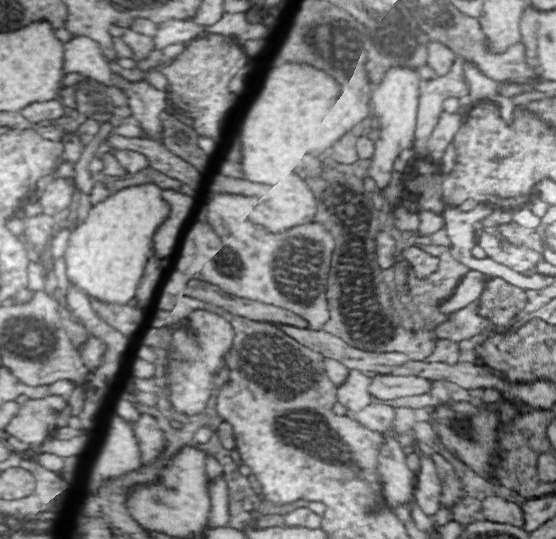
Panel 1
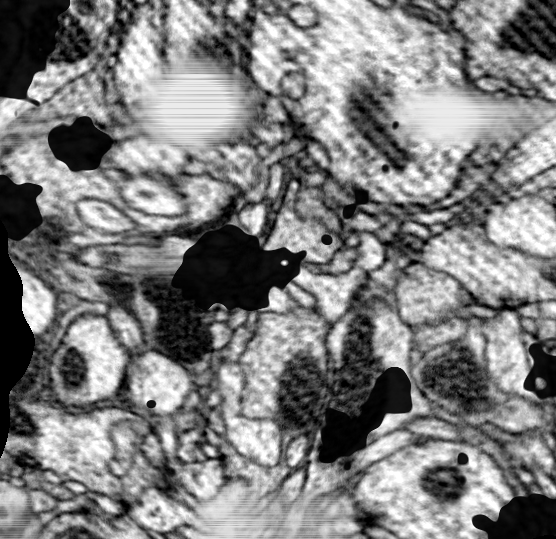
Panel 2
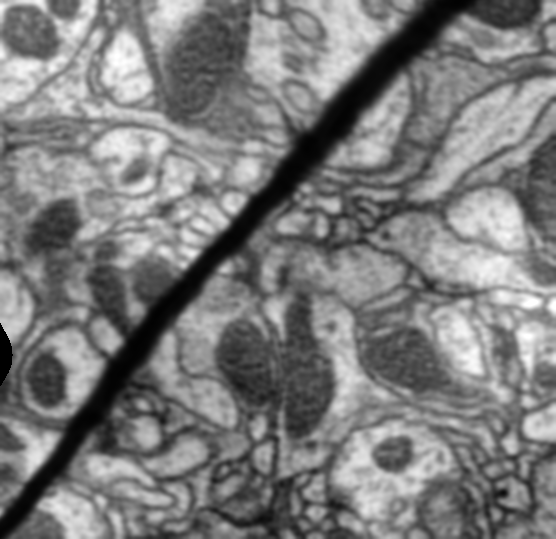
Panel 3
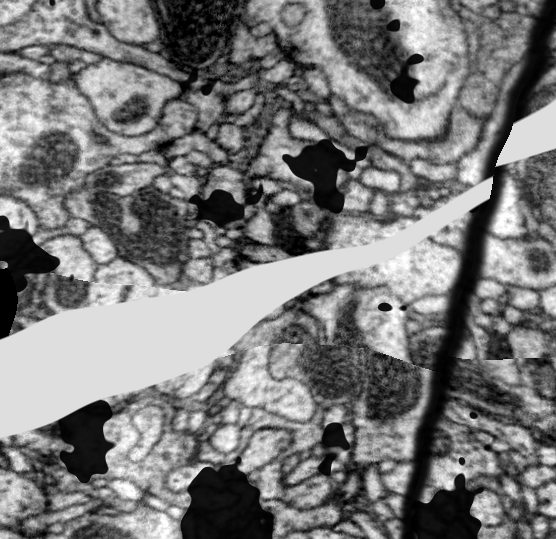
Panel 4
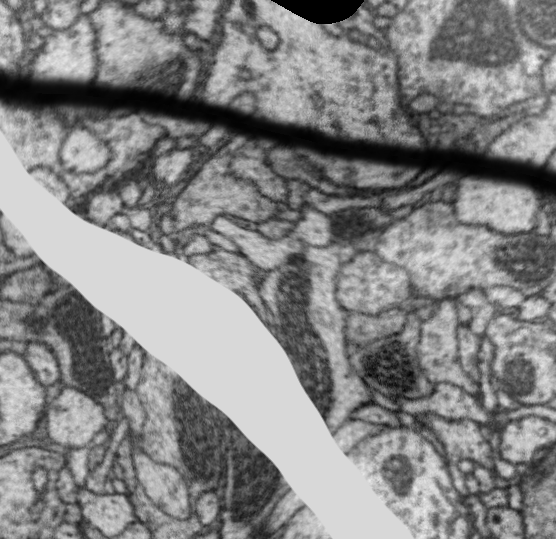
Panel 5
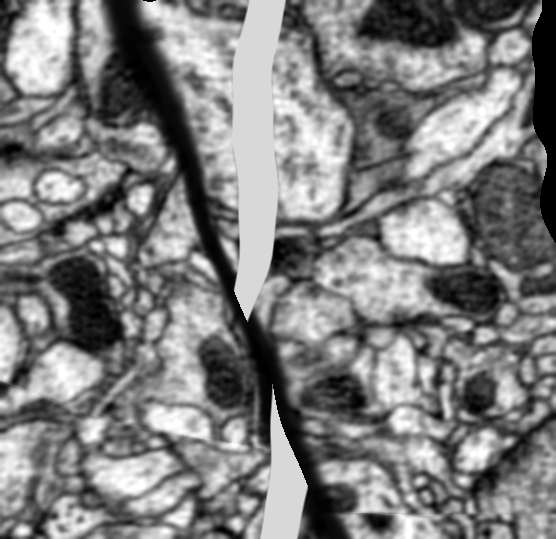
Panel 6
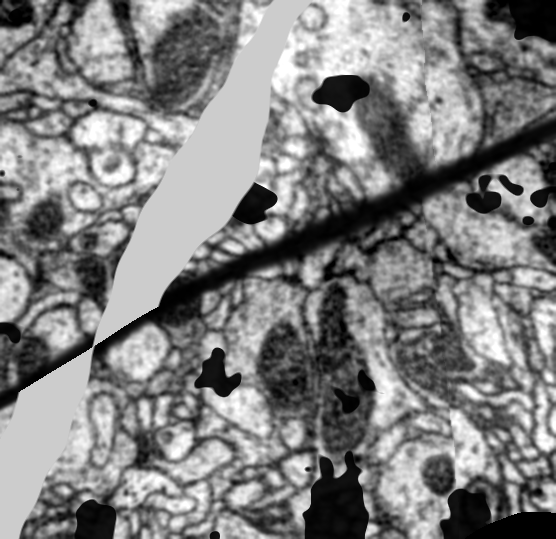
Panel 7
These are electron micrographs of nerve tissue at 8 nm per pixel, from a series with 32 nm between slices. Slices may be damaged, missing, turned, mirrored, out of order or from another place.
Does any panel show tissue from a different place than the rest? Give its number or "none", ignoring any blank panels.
1

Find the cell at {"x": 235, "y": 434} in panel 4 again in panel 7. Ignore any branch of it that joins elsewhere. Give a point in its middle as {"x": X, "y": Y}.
{"x": 176, "y": 441}

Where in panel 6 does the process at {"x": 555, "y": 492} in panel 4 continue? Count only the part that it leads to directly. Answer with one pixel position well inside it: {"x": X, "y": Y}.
{"x": 496, "y": 538}

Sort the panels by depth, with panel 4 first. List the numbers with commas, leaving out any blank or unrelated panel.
4, 3, 7, 2, 5, 6

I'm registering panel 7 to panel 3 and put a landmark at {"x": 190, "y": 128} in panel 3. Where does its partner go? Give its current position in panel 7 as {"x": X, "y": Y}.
{"x": 169, "y": 118}

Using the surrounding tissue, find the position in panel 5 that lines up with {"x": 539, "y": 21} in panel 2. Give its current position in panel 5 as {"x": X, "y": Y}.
{"x": 462, "y": 24}

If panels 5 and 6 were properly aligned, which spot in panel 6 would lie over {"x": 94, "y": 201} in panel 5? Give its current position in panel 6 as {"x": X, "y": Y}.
{"x": 69, "y": 225}

